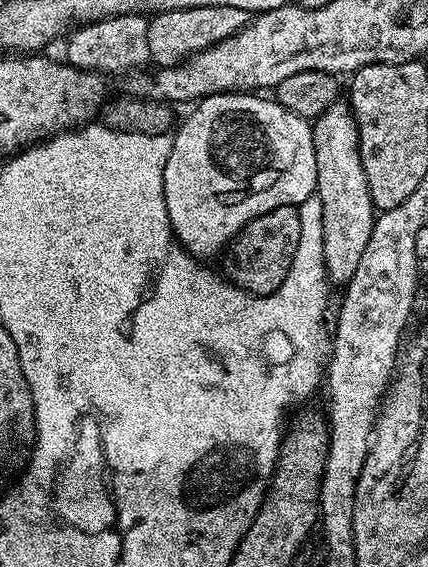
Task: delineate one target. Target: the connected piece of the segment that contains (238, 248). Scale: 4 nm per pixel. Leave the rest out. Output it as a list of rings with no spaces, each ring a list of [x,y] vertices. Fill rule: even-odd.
[[[296,205],[277,206],[276,209],[257,217],[245,225],[230,245],[231,261],[226,275],[236,288],[243,288],[255,296],[273,294],[285,282],[289,266],[293,266],[293,254],[297,241],[303,237],[303,217]]]

